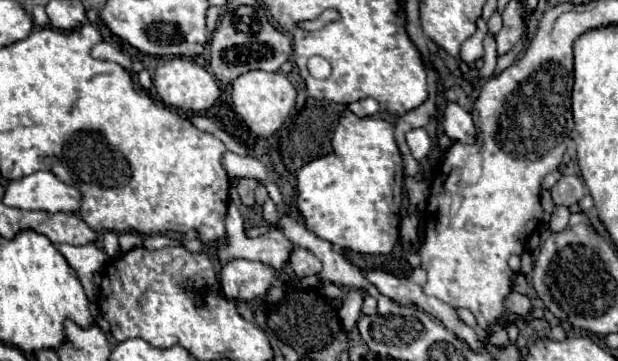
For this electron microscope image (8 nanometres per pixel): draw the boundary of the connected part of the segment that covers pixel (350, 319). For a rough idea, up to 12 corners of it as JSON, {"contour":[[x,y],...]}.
{"contour":[[350,289],[350,303],[342,303],[340,319],[344,331],[356,327],[362,315],[362,295]]}

